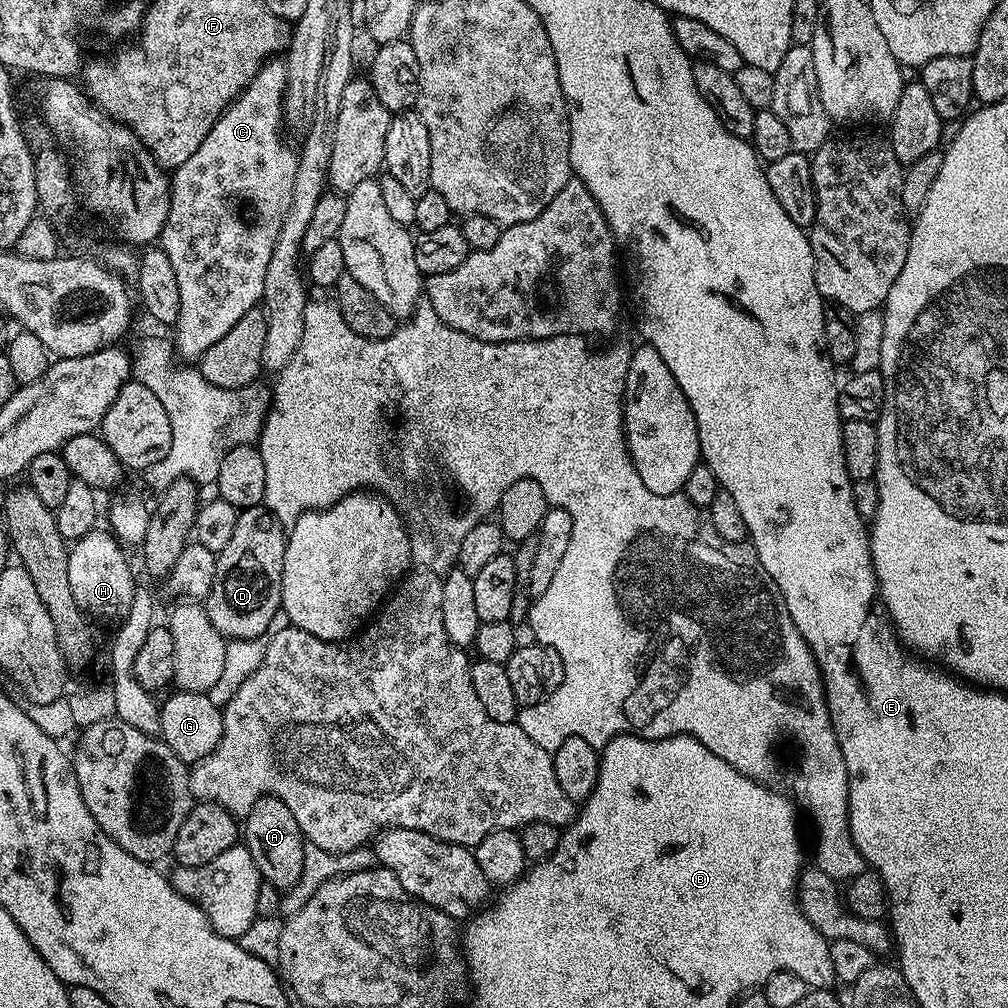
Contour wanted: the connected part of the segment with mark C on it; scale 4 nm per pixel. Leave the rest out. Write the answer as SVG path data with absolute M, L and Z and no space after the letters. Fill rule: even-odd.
M273 58L263 64L258 70L258 74L254 74L252 81L246 85L236 96L236 99L225 108L224 113L218 118L218 122L214 122L214 126L206 134L206 138L202 138L202 146L198 146L198 150L194 150L194 154L190 154L190 158L186 158L186 162L182 162L182 166L174 169L170 176L170 214L166 214L166 226L160 232L158 241L159 247L163 248L166 258L170 258L170 263L174 266L174 274L178 274L178 298L180 299L180 309L178 310L178 318L174 325L174 348L178 353L179 359L184 362L199 361L202 354L206 354L206 350L210 350L210 346L214 346L214 342L218 342L218 338L226 338L226 334L230 334L230 326L234 326L234 322L238 322L238 318L242 318L242 314L246 314L251 308L257 307L264 299L264 283L266 282L266 266L270 262L270 254L274 250L274 242L278 238L278 230L282 230L282 218L286 218L286 210L290 210L290 202L292 201L292 179L294 174L298 174L298 158L299 151L295 147L284 141L284 136L280 133L280 127L285 127L284 118L284 91L286 90L286 66L284 60ZM235 200L245 200L246 203L252 204L252 212L256 215L256 221L253 224L244 224L242 217L236 213L236 208L232 203Z

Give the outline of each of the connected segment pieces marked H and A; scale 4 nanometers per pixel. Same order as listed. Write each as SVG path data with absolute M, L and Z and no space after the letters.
M104 528L92 529L71 545L67 562L70 590L85 615L117 620L128 616L138 584L132 578L132 570L123 551L125 549L117 538Z
M259 796L242 820L242 843L250 850L254 866L258 866L263 883L287 890L302 878L306 841L298 826L298 818L276 796Z

